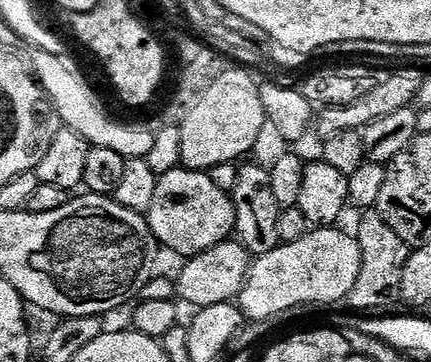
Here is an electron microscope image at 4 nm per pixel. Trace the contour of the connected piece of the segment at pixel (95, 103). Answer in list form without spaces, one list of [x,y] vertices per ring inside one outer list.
[[[38,50],[32,54],[34,56],[33,60],[31,59],[31,71],[52,102],[57,117],[61,119],[64,127],[79,134],[92,147],[110,148],[115,150],[115,154],[126,158],[147,156],[152,148],[154,133],[144,132],[141,128],[132,128],[129,124],[120,124],[119,121],[112,120],[104,102],[97,97],[96,90],[89,85],[88,78],[81,73],[81,68],[72,60],[72,55],[56,56]]]

